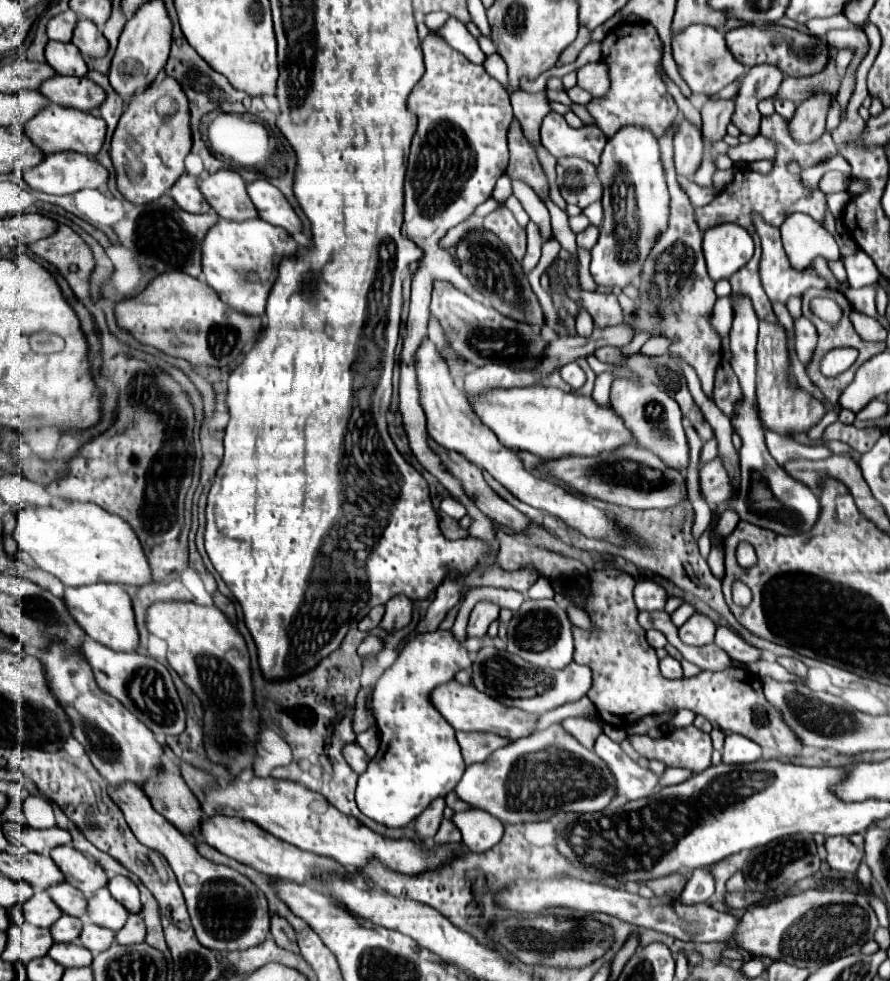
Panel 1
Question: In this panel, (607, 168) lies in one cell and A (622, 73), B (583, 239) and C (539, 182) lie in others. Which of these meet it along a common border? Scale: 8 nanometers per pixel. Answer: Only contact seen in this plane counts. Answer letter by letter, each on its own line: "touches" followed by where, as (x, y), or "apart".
A: touches (637, 127)
B: touches (597, 239)
C: apart

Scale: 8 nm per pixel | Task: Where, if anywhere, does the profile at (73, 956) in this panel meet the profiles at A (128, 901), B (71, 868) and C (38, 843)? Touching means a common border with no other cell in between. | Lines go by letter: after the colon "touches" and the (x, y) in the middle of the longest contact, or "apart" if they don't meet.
A: apart
B: apart
C: apart

